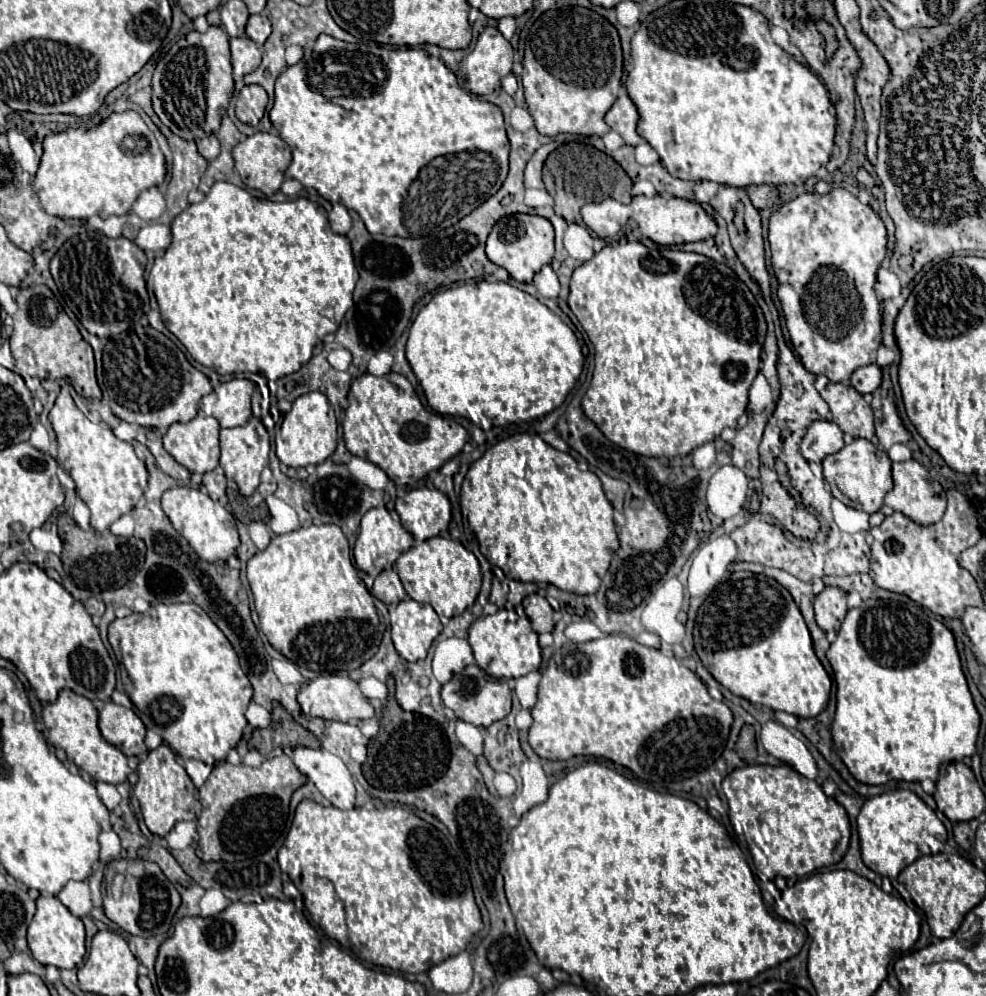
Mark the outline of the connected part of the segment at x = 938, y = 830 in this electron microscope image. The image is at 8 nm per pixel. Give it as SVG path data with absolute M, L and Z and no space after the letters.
M897 789L867 799L857 817L857 825L863 863L871 871L893 879L921 855L943 851L947 841L945 825L937 819L935 811L909 789Z

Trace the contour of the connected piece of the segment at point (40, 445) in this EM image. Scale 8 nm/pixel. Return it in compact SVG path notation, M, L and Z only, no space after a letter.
M37 425L37 427L33 429L29 441L31 441L33 447L37 447L37 449L41 449L41 451L47 451L47 447L49 447L49 435L47 435L45 427L43 427L43 425Z

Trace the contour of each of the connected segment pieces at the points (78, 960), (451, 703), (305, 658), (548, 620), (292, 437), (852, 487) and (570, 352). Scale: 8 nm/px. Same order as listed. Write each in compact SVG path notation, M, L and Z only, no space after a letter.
M39 895L37 913L27 929L27 943L31 955L41 965L55 965L59 969L79 969L85 957L85 925L79 917L71 915L71 911L55 897L55 895Z
M477 665L465 667L441 689L441 699L459 719L477 727L487 727L497 719L503 719L512 708L512 697L505 681L491 681Z
M303 525L297 531L275 535L267 549L249 559L247 579L253 591L255 609L259 613L261 631L279 653L299 667L317 673L351 671L377 653L381 635L373 595L359 579L357 569L351 562L349 541L337 525Z
M533 593L533 595L527 595L522 601L522 605L525 610L533 629L537 633L545 633L545 631L551 631L555 621L553 621L553 609L551 605L547 603L545 597Z
M305 393L295 403L293 409L283 416L279 435L275 435L277 457L289 467L307 467L323 463L337 446L337 419L329 399L319 393Z
M855 439L851 444L845 445L838 453L827 456L822 462L822 467L826 480L833 488L833 495L849 507L853 507L853 503L849 503L849 499L861 503L861 509L865 513L877 513L883 505L885 495L893 489L892 462L889 461L886 453L878 450L867 439Z
M503 281L465 283L435 293L409 329L405 355L433 411L467 417L484 431L551 413L565 401L583 369L581 345L561 317L529 293Z

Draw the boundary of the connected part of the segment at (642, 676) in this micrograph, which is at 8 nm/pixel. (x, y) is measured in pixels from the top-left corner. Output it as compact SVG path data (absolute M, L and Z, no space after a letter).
M605 635L601 639L595 641L587 641L587 643L567 643L561 649L557 649L553 653L553 657L549 659L543 677L539 681L539 699L535 703L535 707L531 709L533 715L533 725L529 729L529 745L533 747L533 751L543 757L543 759L555 759L555 761L563 761L563 759L571 759L575 755L595 755L595 757L605 757L611 759L627 769L631 769L637 777L641 777L643 781L649 783L673 783L673 781L683 781L689 779L705 769L709 769L723 753L725 745L727 745L727 737L733 725L733 713L731 709L723 703L723 701L715 701L709 691L707 685L691 671L687 669L679 659L675 659L673 655L667 657L663 655L659 649L649 649L645 645L639 645L637 641L623 637L623 635Z

